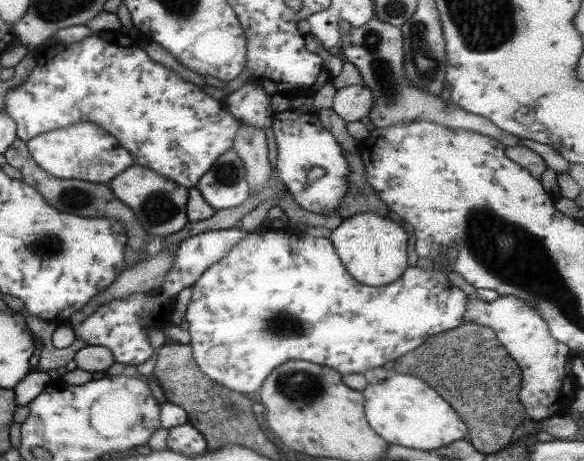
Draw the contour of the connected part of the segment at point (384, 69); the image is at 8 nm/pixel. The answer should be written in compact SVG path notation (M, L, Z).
M375 17L359 28L348 28L347 22L342 22L340 27L341 41L336 50L343 53L347 63L357 68L362 85L371 91L373 107L370 108L366 116L375 128L383 128L411 120L427 120L443 127L451 127L451 129L474 131L479 135L495 139L504 147L521 145L520 139L514 134L506 133L506 131L495 127L488 119L480 115L469 114L451 101L445 104L439 96L433 96L428 92L409 86L405 82L403 72L401 28L383 23Z

